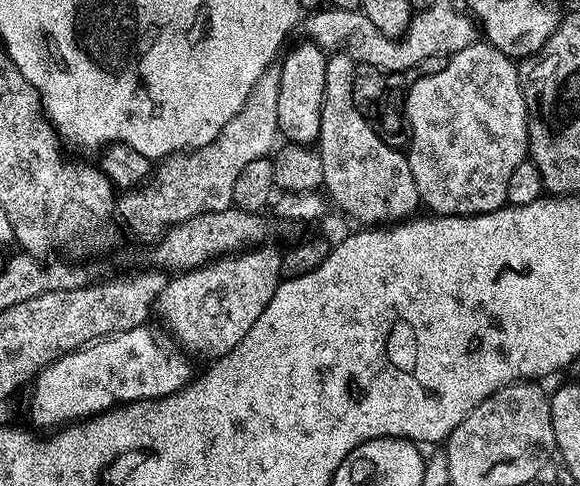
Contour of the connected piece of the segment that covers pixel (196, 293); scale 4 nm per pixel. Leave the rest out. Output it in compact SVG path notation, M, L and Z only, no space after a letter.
M256 246L229 254L203 268L173 275L158 298L155 311L160 312L164 324L176 335L175 343L185 353L197 352L200 356L215 358L225 356L258 322L262 310L266 310L274 290L281 282L281 249Z

